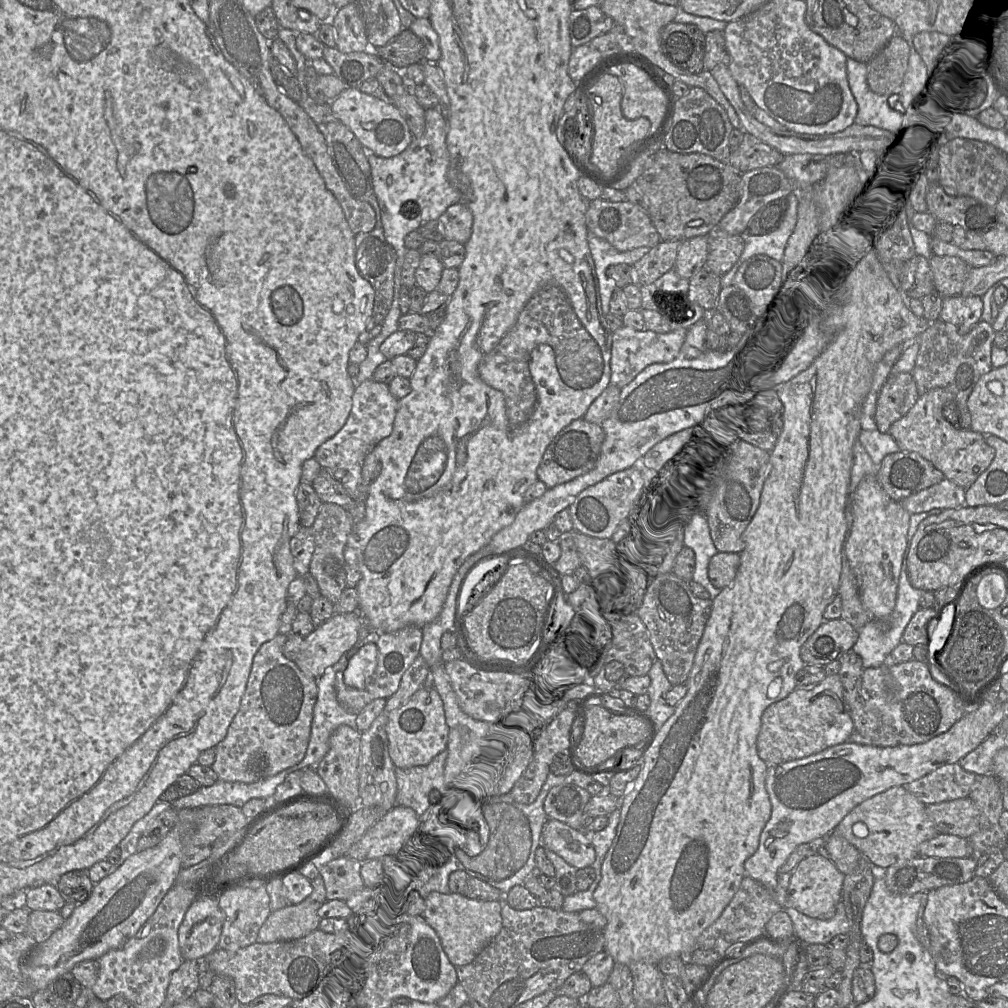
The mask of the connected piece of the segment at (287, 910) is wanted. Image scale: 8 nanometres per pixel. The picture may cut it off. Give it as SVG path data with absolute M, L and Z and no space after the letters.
M322 877L311 880L311 894L298 904L274 910L261 926L257 942L270 943L304 937L319 928L319 908L327 901Z

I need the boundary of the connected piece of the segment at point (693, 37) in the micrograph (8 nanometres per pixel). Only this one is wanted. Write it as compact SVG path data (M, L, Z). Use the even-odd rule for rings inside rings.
M676 22L666 25L661 31L661 49L683 71L705 72L706 35L696 25Z

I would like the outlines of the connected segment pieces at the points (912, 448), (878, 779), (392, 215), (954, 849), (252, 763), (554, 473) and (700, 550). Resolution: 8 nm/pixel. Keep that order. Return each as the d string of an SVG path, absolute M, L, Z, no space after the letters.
M934 388L920 395L913 407L891 425L889 434L901 451L920 454L942 471L945 478L967 489L991 464L995 450L982 433L955 425L958 419L952 416L951 402L941 399L947 396L952 396L952 392L946 388Z
M985 700L977 707L969 707L948 731L924 743L879 747L844 742L801 759L768 765L765 786L771 802L771 816L760 834L757 851L744 863L746 875L762 884L768 891L774 891L778 884L779 868L799 845L823 841L855 806L868 798L891 787L904 786L943 765L959 762L985 740L1003 719L1004 702Z
M438 108L425 111L425 131L419 138L414 138L409 147L397 156L385 158L373 153L368 154L371 167L372 184L381 209L382 226L386 241L397 254L395 270L394 296L391 308L382 323L379 335L367 344L367 356L359 364L356 384L372 379L375 369L387 358L380 350L380 345L395 331L399 330L401 317L399 294L402 287L401 267L407 251L405 237L411 231L419 229L423 224L437 220L446 209L461 202L460 192L448 180L450 156L447 149L447 120Z
M937 834L920 844L918 856L963 858L974 856L974 852L967 838L951 834Z
M278 633L263 643L256 652L240 707L232 720L227 734L216 746L216 758L211 765L218 779L229 782L253 783L272 777L281 771L297 765L305 757L317 700L316 678L305 674L294 661L283 654L287 635Z
M583 418L572 421L555 436L545 450L537 469L538 480L549 489L589 472L596 465L604 438L601 425L590 423Z
M693 512L681 523L681 545L688 547L695 554L695 569L693 580L701 584L714 600L722 589L716 588L708 578L708 565L710 559L717 554L709 534L703 512Z

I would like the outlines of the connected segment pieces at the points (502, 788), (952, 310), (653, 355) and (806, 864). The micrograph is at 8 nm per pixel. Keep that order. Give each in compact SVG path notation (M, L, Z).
M444 664L431 667L431 679L432 688L437 690L443 701L446 723L449 728L446 748L448 756L445 761L444 774L453 793L465 801L507 797L529 763L527 735L509 725L479 721L465 714L460 707Z
M979 296L944 297L939 318L954 325L960 334L968 333L979 321L983 311Z
M626 325L614 331L611 345L610 385L623 388L647 366L673 361L686 340L687 331L687 329L678 329L669 333L657 333L650 330L638 331Z
M815 853L801 860L794 869L787 889L787 906L799 912L822 920L832 918L842 900L842 887L845 875L838 870L829 857Z

